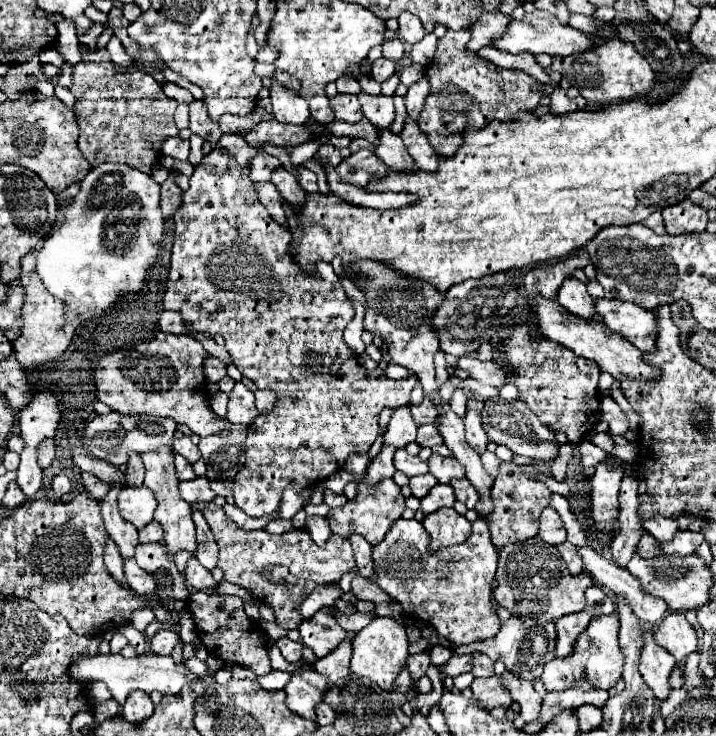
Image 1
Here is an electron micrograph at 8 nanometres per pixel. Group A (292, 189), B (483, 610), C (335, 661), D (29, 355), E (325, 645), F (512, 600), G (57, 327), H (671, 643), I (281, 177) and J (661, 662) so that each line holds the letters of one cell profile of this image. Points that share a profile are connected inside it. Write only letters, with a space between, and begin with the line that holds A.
A I
B
C
D G
E
F
H
J

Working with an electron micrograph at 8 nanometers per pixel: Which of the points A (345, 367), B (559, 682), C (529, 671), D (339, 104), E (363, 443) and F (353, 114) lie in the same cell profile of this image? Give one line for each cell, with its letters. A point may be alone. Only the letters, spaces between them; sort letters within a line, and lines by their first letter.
A E
B
C
D F

